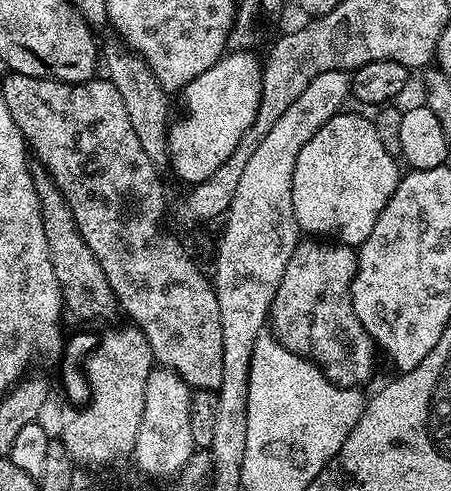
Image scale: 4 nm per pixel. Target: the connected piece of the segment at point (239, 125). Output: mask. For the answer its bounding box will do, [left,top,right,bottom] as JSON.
[167,49,263,185]

